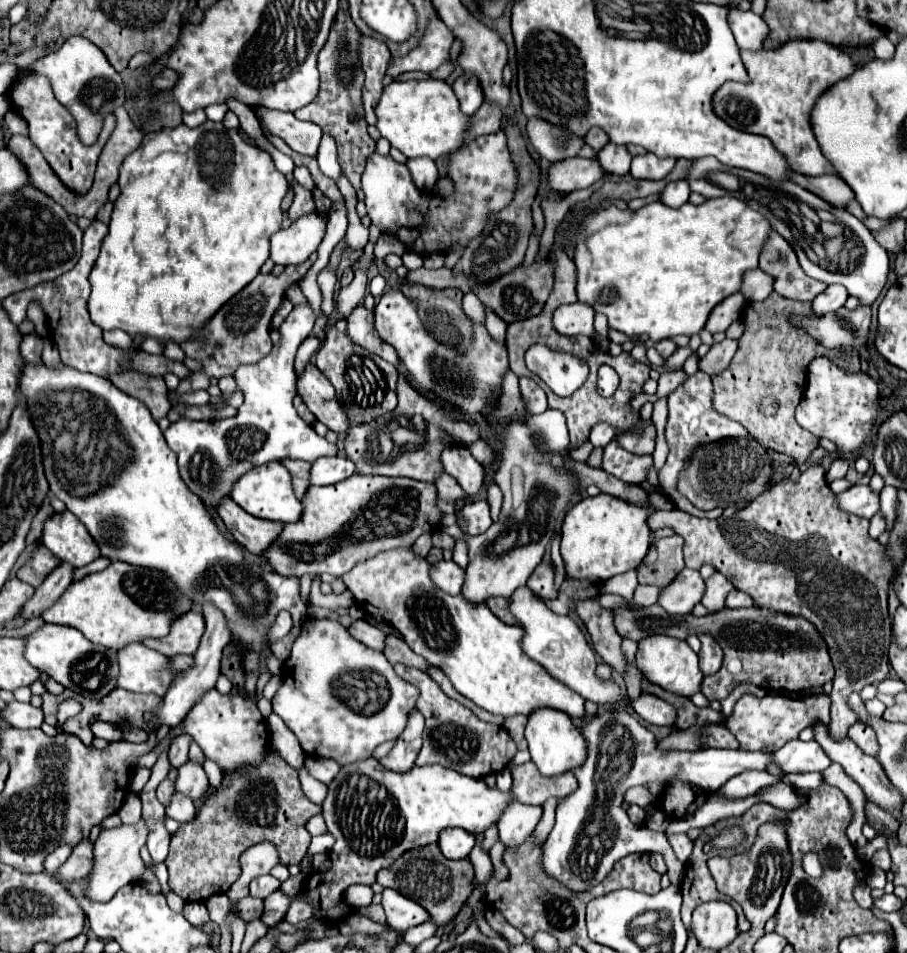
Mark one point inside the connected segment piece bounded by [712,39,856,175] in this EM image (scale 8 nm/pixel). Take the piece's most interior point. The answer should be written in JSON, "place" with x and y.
{"place":[784,83]}

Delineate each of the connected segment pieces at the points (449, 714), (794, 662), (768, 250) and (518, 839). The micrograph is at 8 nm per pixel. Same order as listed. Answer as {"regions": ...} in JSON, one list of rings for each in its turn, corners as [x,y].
{"regions":[[[[402,663],[394,665],[394,671],[398,677],[412,683],[420,691],[416,709],[424,715],[426,729],[424,729],[424,745],[416,759],[416,765],[440,763],[442,767],[454,769],[468,777],[486,777],[490,773],[502,771],[512,761],[512,757],[516,755],[516,743],[512,741],[512,737],[506,733],[504,727],[480,721],[470,709],[444,695],[444,691],[430,679],[426,671],[406,667]]],[[[658,603],[650,607],[636,607],[636,609],[618,609],[614,613],[614,625],[616,631],[622,637],[630,637],[634,641],[640,641],[642,637],[662,633],[670,635],[676,639],[686,639],[688,635],[712,635],[718,645],[724,651],[724,663],[718,673],[704,677],[702,681],[702,693],[708,701],[714,699],[724,699],[740,681],[752,681],[758,687],[764,689],[776,689],[776,691],[808,691],[822,687],[824,683],[832,681],[834,677],[834,667],[830,663],[830,655],[826,649],[826,643],[822,635],[816,631],[814,625],[810,625],[804,617],[794,617],[794,615],[784,615],[784,613],[772,613],[762,607],[748,607],[748,609],[720,609],[718,613],[706,615],[706,617],[696,617],[696,615],[670,615],[666,613]]],[[[776,231],[770,233],[770,239],[762,251],[760,269],[774,279],[774,291],[788,299],[812,301],[826,289],[826,283],[814,281],[802,271],[796,253]]],[[[512,799],[510,805],[506,805],[506,809],[502,809],[498,817],[500,841],[506,847],[520,845],[534,831],[540,817],[542,817],[542,807],[522,805],[520,801]]]]}

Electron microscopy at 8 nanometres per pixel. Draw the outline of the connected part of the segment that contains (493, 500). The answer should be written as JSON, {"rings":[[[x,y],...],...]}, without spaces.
{"rings":[[[494,485],[486,491],[488,491],[488,503],[490,503],[490,509],[492,509],[492,517],[496,519],[496,515],[500,513],[500,505],[502,505],[502,493]]]}

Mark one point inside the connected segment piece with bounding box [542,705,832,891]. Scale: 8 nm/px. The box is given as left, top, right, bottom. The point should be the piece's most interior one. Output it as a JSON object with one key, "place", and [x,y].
{"place":[592,831]}

